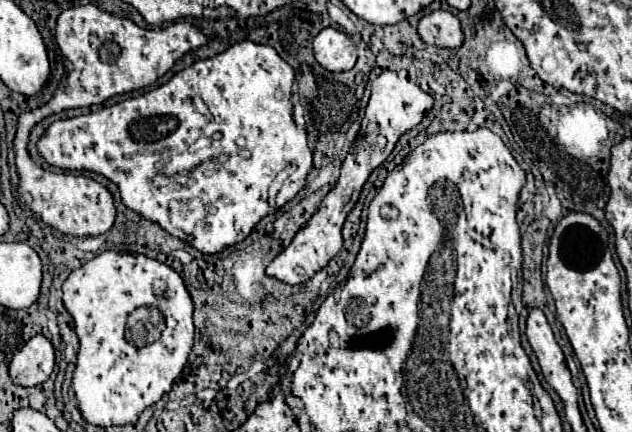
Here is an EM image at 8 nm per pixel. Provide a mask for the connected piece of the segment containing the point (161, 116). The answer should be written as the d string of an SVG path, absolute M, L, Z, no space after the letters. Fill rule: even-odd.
M242 41L212 59L196 61L148 93L88 115L50 123L36 147L46 163L54 167L104 175L118 185L128 209L158 223L164 231L186 241L200 253L222 253L226 247L244 241L256 223L270 213L266 201L268 185L278 171L286 165L294 165L294 171L276 195L276 207L282 207L304 187L306 175L312 169L312 151L306 141L306 131L298 131L292 121L292 83L292 67L282 61L270 45ZM214 133L220 133L220 139L214 141L210 149L188 151L198 137L212 137Z

